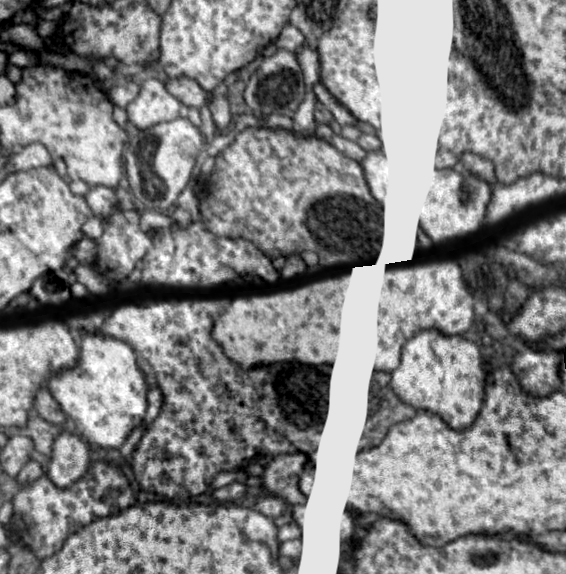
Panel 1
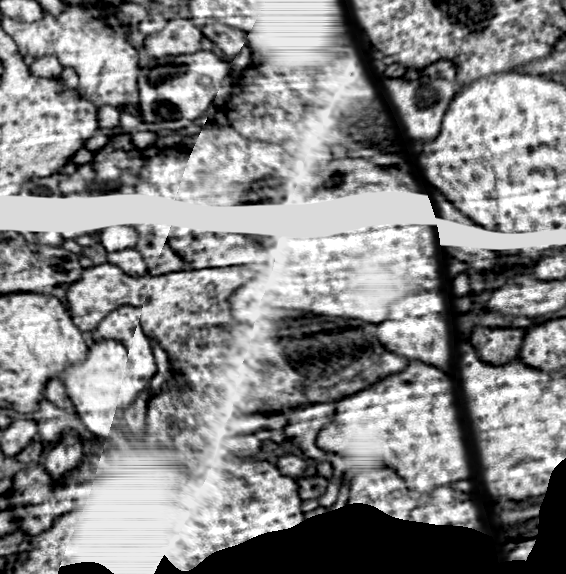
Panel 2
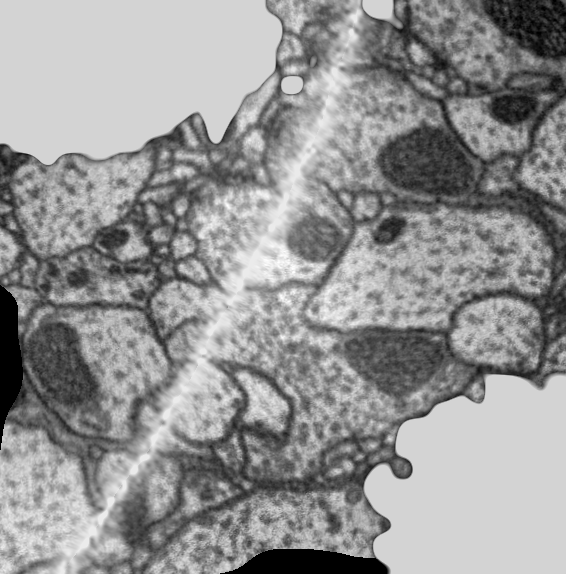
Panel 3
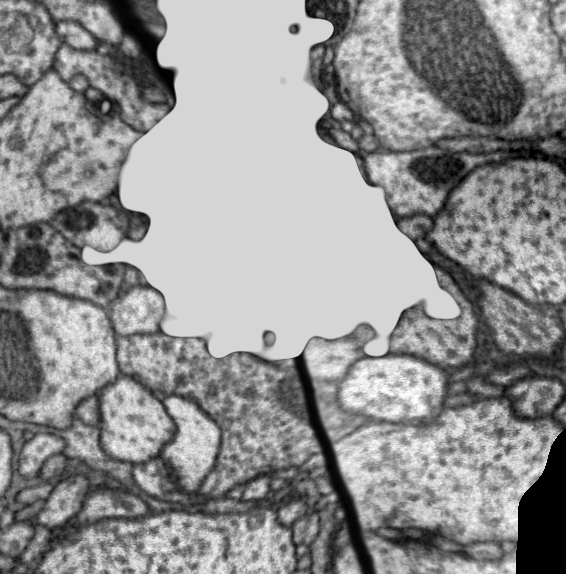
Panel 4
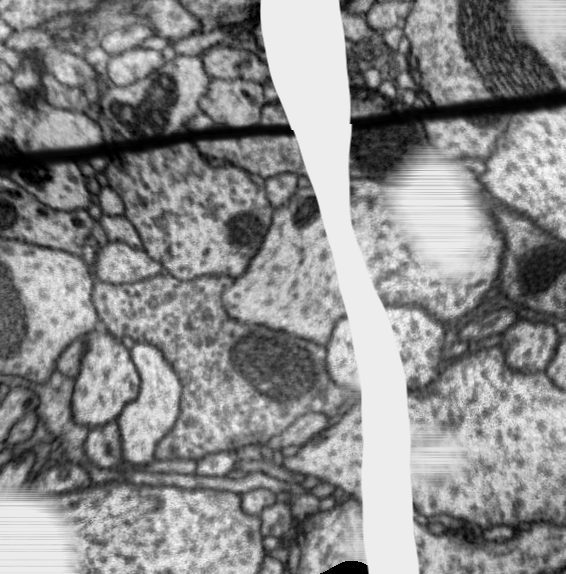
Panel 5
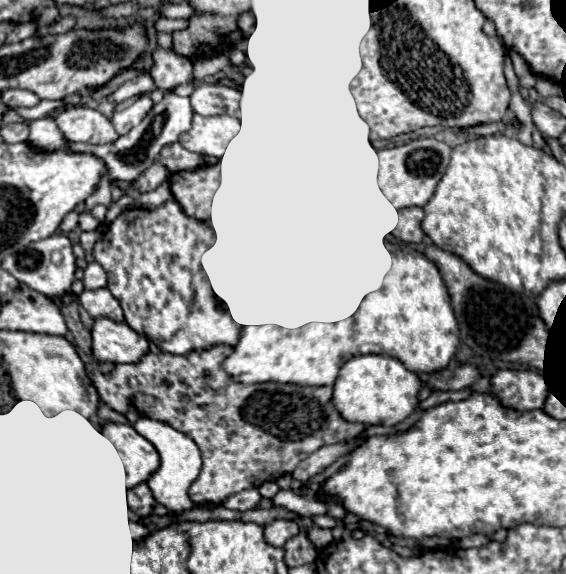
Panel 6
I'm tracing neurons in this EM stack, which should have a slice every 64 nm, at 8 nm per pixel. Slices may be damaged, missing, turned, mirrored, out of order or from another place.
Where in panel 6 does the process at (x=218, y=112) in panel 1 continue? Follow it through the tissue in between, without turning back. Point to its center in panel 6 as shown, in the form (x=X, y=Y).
(x=217, y=136)

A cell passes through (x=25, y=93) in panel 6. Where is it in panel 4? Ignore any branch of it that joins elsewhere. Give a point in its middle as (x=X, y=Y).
(x=73, y=34)

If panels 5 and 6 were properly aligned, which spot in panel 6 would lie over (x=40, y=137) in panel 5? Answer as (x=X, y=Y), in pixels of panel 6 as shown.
(x=35, y=182)

